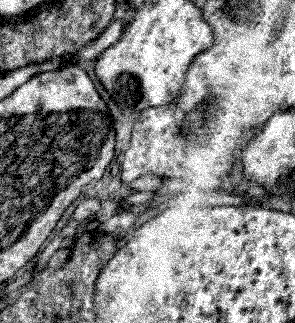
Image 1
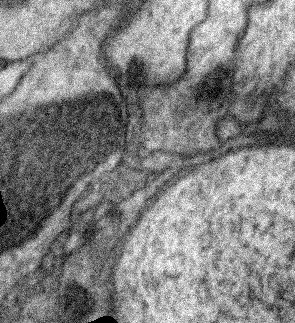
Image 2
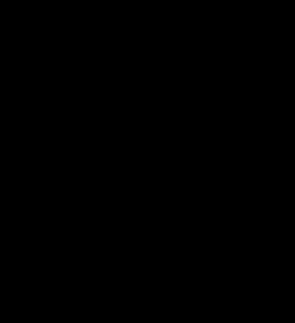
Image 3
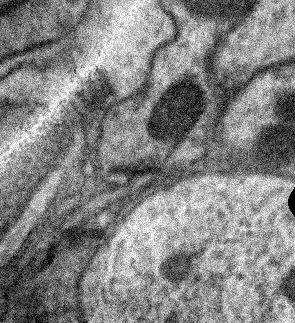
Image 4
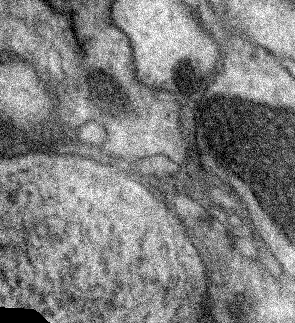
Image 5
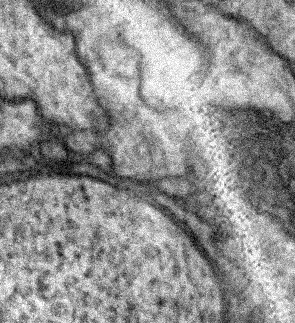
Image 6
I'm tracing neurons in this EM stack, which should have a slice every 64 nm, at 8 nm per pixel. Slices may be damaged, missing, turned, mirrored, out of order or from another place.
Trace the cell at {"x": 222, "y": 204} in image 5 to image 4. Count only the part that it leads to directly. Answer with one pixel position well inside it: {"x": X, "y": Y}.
{"x": 68, "y": 206}

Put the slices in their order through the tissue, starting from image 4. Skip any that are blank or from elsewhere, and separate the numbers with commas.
4, 1, 5, 2, 6

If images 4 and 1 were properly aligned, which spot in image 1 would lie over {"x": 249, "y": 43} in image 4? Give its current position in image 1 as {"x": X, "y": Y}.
{"x": 270, "y": 80}

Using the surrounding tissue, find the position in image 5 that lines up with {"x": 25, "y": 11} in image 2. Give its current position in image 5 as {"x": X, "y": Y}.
{"x": 294, "y": 15}

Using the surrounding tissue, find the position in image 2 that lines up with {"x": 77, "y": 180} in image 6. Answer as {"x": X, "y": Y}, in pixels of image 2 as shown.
{"x": 251, "y": 151}

